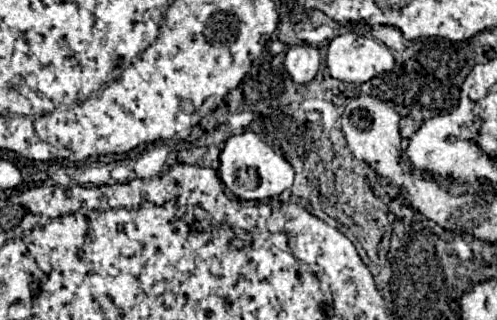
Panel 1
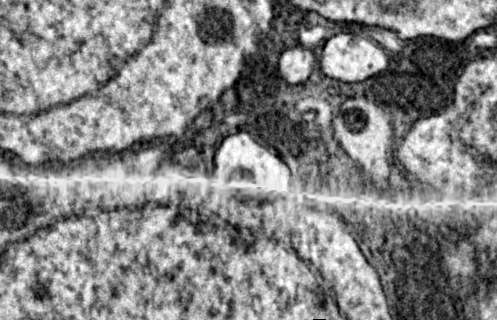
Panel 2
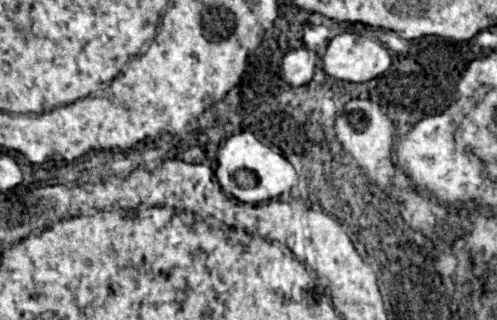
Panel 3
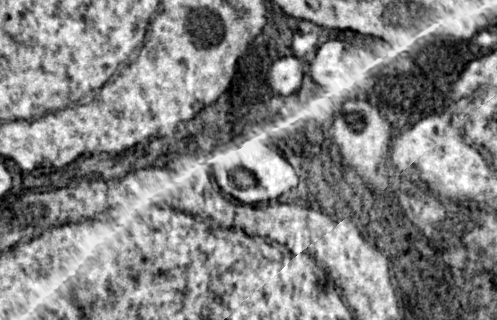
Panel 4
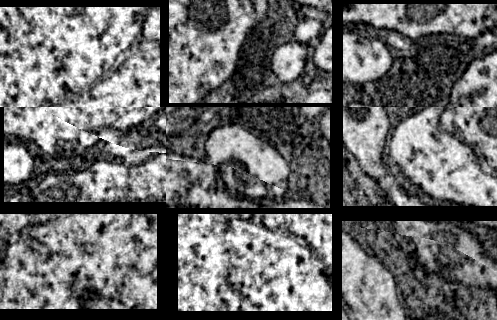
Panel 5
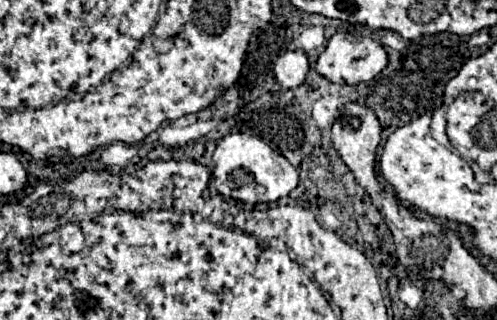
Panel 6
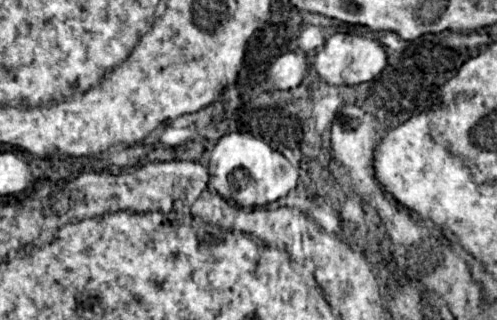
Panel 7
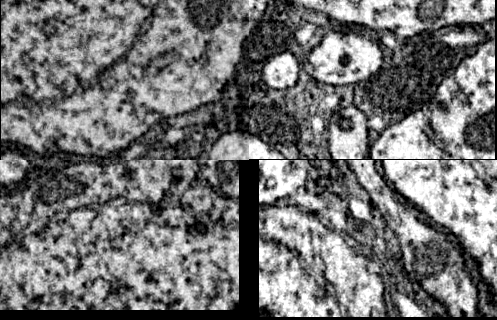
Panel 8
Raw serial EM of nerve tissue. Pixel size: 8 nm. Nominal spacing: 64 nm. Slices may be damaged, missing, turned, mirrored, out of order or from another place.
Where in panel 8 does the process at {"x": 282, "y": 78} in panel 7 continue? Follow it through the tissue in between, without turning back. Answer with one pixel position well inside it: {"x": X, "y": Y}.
{"x": 281, "y": 72}

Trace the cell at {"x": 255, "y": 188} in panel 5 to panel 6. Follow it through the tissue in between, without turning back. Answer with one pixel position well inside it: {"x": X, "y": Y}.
{"x": 244, "y": 168}

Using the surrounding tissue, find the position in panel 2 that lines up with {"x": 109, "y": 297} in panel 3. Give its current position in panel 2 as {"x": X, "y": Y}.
{"x": 114, "y": 297}

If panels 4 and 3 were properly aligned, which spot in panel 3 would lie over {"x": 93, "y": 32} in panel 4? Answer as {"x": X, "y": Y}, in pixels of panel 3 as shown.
{"x": 103, "y": 25}

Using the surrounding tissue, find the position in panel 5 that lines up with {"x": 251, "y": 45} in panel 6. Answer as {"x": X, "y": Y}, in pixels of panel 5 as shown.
{"x": 246, "y": 38}

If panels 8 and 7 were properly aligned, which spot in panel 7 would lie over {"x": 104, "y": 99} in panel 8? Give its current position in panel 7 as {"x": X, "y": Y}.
{"x": 104, "y": 100}

